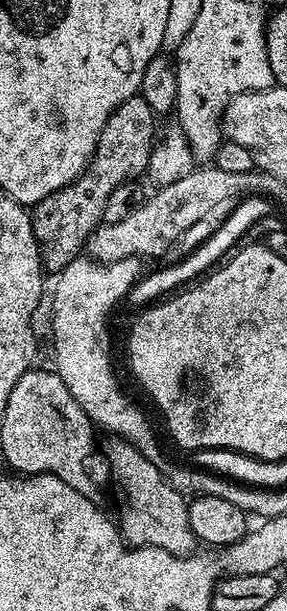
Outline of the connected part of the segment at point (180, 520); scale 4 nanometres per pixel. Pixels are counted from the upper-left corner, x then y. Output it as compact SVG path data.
M119 437L107 438L107 462L111 465L111 478L119 485L127 506L119 510L117 529L129 546L152 546L174 554L194 554L197 539L189 524L188 499L173 488L170 480L156 464L147 460L133 446Z

